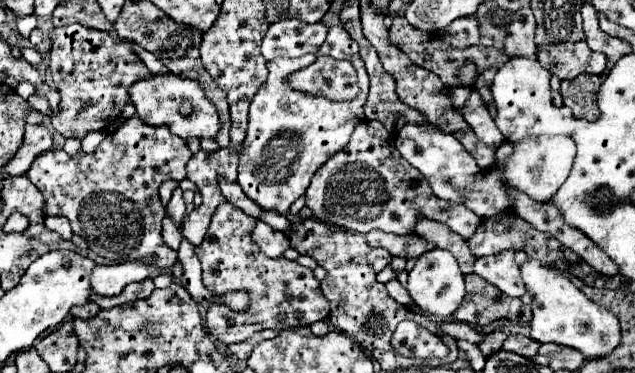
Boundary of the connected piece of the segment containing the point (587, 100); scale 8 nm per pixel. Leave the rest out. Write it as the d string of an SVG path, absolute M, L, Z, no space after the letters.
M581 74L573 80L563 80L561 82L561 94L563 94L563 104L573 110L573 116L585 118L585 120L597 120L599 110L597 110L597 90L603 84L607 74L591 76L591 74Z

